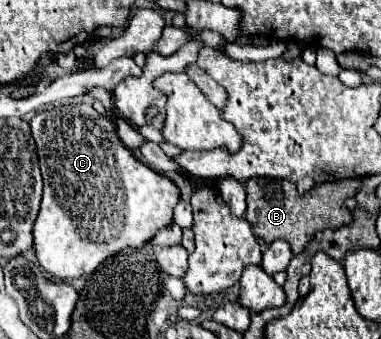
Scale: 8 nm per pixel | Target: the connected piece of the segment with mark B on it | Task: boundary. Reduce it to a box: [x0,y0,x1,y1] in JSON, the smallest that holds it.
[245,177,361,253]

